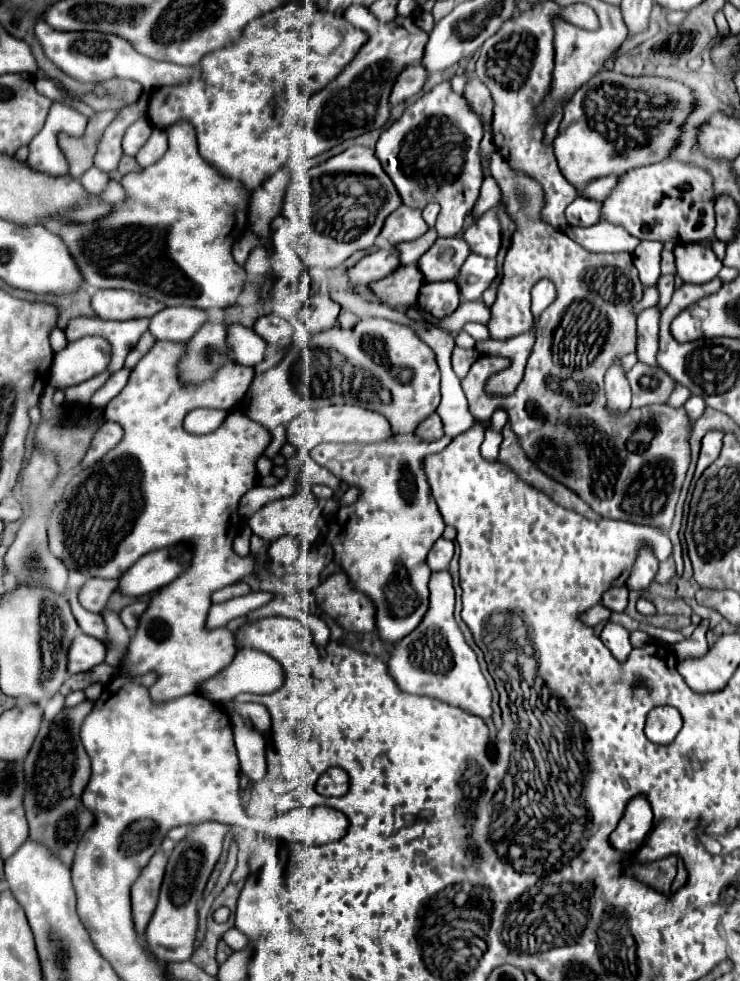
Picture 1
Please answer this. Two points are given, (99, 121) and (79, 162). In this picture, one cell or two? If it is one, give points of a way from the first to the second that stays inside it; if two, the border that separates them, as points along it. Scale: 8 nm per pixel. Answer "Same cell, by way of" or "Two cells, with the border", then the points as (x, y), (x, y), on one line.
Same cell, by way of (90, 142)

